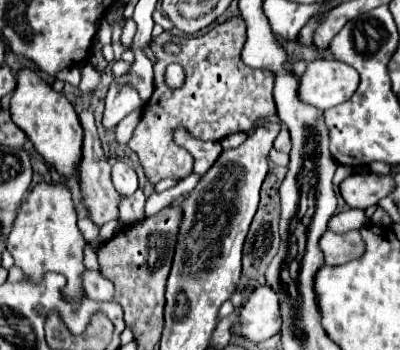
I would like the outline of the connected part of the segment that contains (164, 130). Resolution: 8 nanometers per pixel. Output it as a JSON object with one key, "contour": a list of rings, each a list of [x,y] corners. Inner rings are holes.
{"contour":[[[230,17],[200,37],[174,37],[172,33],[162,33],[152,41],[152,53],[156,57],[154,93],[142,107],[142,119],[132,133],[132,139],[128,141],[128,147],[138,155],[150,183],[158,183],[164,177],[180,179],[192,173],[192,155],[172,141],[172,133],[178,125],[186,127],[196,139],[220,141],[230,133],[250,131],[258,119],[276,115],[276,105],[272,97],[272,73],[250,69],[240,61],[244,37],[246,25],[242,17]],[[166,41],[180,43],[182,53],[164,53],[162,45]],[[170,63],[178,63],[186,71],[184,87],[176,91],[164,85],[164,69]]]}

